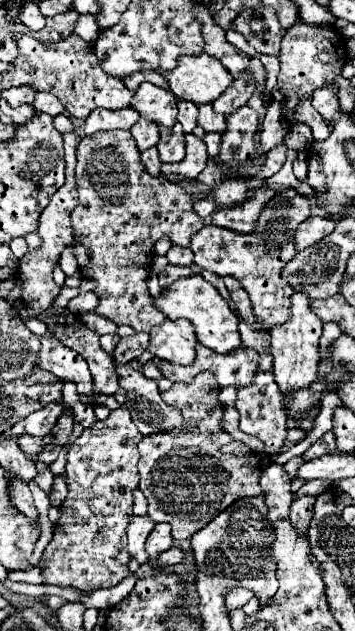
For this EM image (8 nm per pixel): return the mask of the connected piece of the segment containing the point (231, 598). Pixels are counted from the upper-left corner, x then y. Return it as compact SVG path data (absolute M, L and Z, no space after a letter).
M235 589L235 591L229 591L227 593L227 609L241 609L249 599L253 597L253 593L249 589Z

